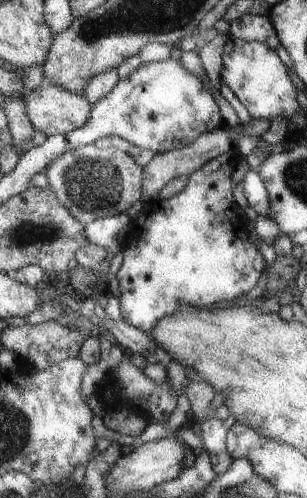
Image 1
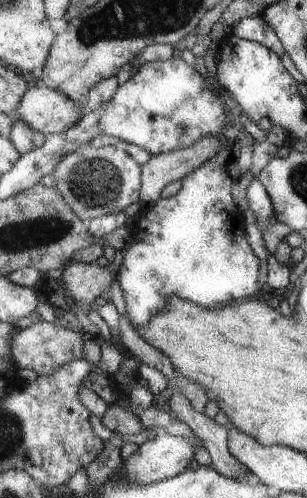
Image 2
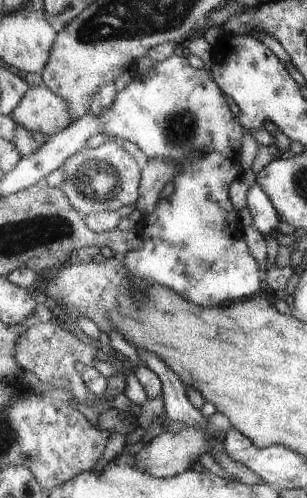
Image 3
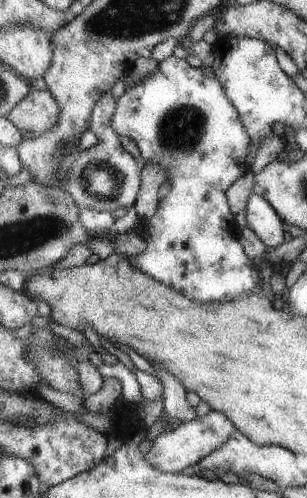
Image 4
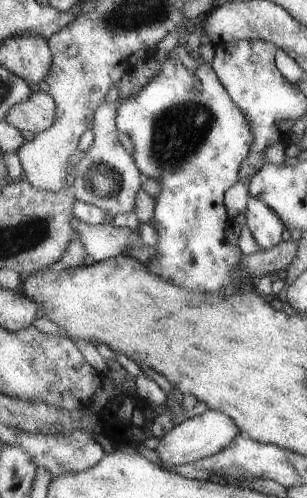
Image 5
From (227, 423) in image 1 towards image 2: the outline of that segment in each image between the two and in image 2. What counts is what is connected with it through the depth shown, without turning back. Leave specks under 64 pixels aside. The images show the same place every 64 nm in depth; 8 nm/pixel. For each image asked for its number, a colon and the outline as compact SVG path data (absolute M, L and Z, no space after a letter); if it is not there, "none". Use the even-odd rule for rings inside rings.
2: M175 394L171 398L171 402L173 402L171 416L175 416L175 412L177 412L181 422L185 422L199 436L199 440L203 442L205 450L211 456L213 470L217 470L219 474L223 474L227 478L237 478L239 482L245 482L247 478L253 476L249 472L249 468L245 464L241 464L237 460L237 456L233 456L229 450L229 432L235 428L233 422L221 424L207 414L197 414L183 394Z

